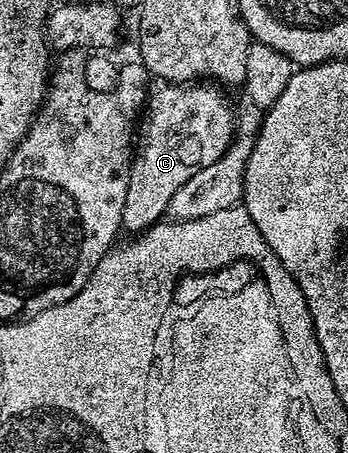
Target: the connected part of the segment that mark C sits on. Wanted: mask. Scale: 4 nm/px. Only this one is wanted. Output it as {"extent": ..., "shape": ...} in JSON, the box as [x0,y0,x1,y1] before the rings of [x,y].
{"extent":[121,82,237,233],"shape":[[[214,82],[168,83],[160,88],[160,91],[150,92],[137,127],[137,146],[133,151],[129,189],[125,193],[125,209],[121,209],[124,232],[142,233],[160,222],[167,214],[167,206],[173,193],[203,166],[217,161],[230,146],[237,131],[231,103]]]}

